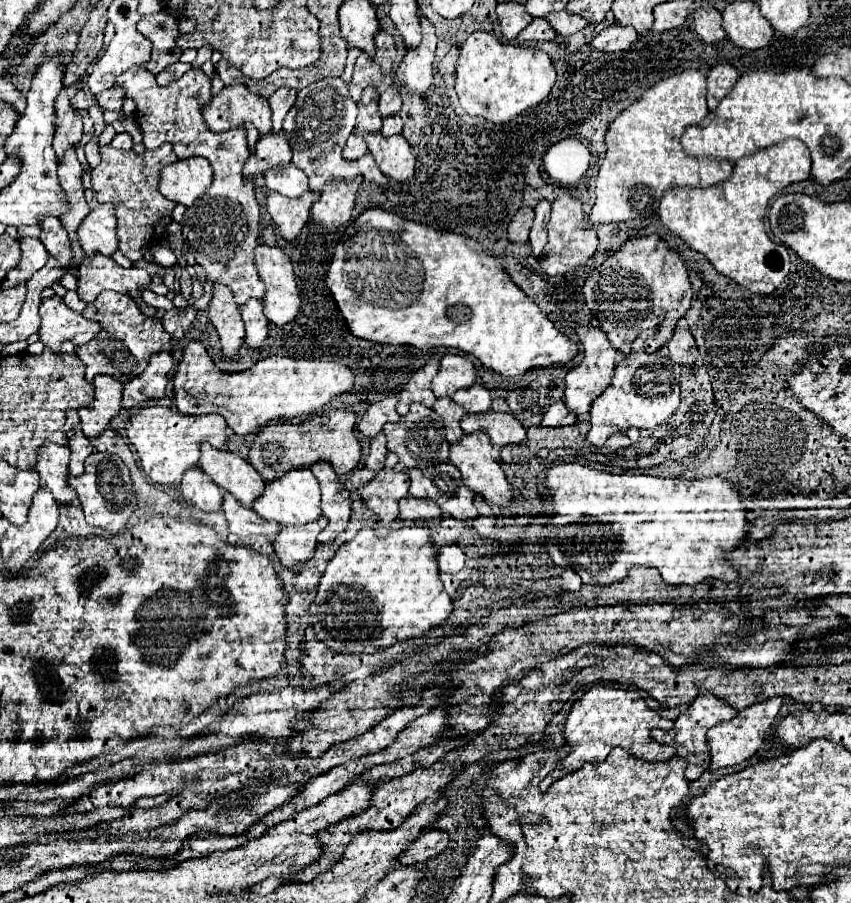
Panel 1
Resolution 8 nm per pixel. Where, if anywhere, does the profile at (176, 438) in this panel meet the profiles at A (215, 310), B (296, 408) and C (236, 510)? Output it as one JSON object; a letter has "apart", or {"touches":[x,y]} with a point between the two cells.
{"A":"apart","B":{"touches":[202,414]},"C":"apart"}

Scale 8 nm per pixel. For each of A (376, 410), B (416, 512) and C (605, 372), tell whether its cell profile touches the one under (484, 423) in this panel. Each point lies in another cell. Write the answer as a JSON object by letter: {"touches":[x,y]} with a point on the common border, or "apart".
{"A":"apart","B":"apart","C":"apart"}

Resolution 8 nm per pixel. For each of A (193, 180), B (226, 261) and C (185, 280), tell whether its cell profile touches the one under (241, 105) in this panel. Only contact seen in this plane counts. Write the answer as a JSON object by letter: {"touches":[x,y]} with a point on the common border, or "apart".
{"A":"apart","B":{"touches":[209,127]},"C":"apart"}

